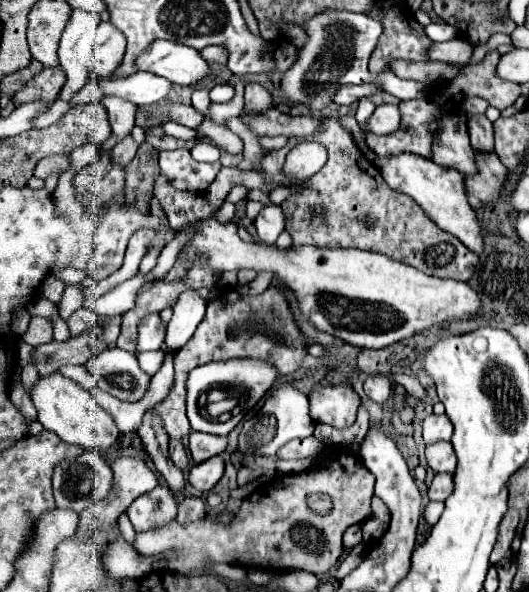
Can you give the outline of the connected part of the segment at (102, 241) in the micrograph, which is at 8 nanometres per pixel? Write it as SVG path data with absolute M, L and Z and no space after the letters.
M121 201L121 205L113 205L107 207L107 211L103 211L103 215L99 215L97 221L97 229L95 229L95 247L93 247L93 255L89 259L87 265L87 275L93 277L95 281L101 281L105 277L109 277L111 273L115 273L121 265L123 265L123 255L125 255L125 247L129 237L133 235L135 229L145 227L157 229L161 223L161 217L151 217L151 215L141 215L137 213L135 207L127 205L125 201Z

